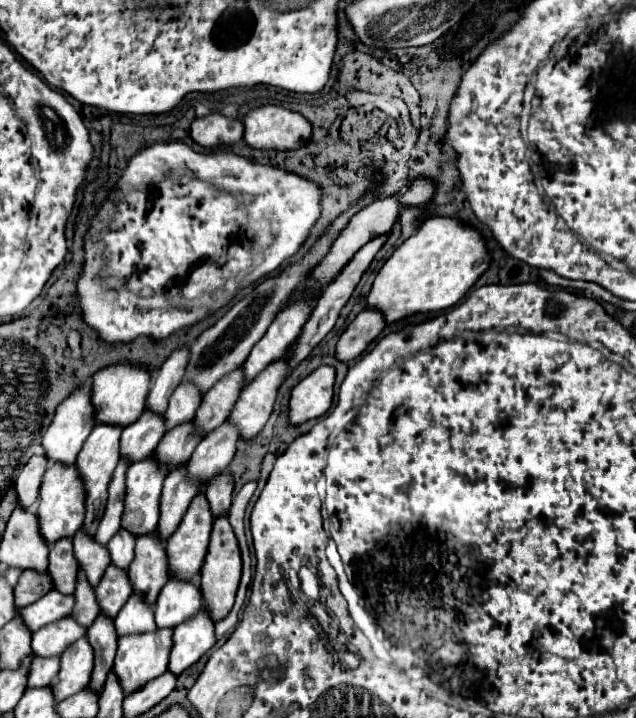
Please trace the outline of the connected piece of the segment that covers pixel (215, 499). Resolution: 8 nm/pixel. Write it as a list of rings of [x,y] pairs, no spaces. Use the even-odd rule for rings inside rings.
[[[228,470],[222,472],[222,476],[218,476],[218,480],[214,480],[214,484],[210,484],[210,488],[206,488],[206,498],[210,502],[214,516],[228,512],[228,508],[232,504],[232,492],[234,492],[234,478]]]

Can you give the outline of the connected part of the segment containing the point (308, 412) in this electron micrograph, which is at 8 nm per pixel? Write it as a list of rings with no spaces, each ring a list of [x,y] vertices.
[[[318,366],[292,390],[290,398],[290,422],[302,424],[312,418],[320,418],[332,404],[336,370],[332,366]]]

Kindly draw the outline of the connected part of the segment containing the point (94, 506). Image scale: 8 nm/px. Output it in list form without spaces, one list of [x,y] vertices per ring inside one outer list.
[[[98,424],[94,426],[92,434],[88,436],[88,440],[84,442],[78,460],[76,460],[76,468],[86,484],[86,520],[84,520],[84,528],[94,534],[98,528],[98,520],[102,518],[102,512],[106,508],[106,500],[108,500],[108,484],[110,484],[110,476],[118,464],[118,436],[122,436],[122,426],[110,426],[110,424]]]

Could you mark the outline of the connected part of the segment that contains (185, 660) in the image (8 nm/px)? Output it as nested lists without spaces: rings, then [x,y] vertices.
[[[202,606],[198,610],[198,616],[192,616],[190,620],[174,628],[174,648],[170,654],[168,670],[172,670],[178,676],[194,662],[198,662],[200,656],[206,654],[214,644],[216,644],[216,624],[210,618],[208,608]]]

